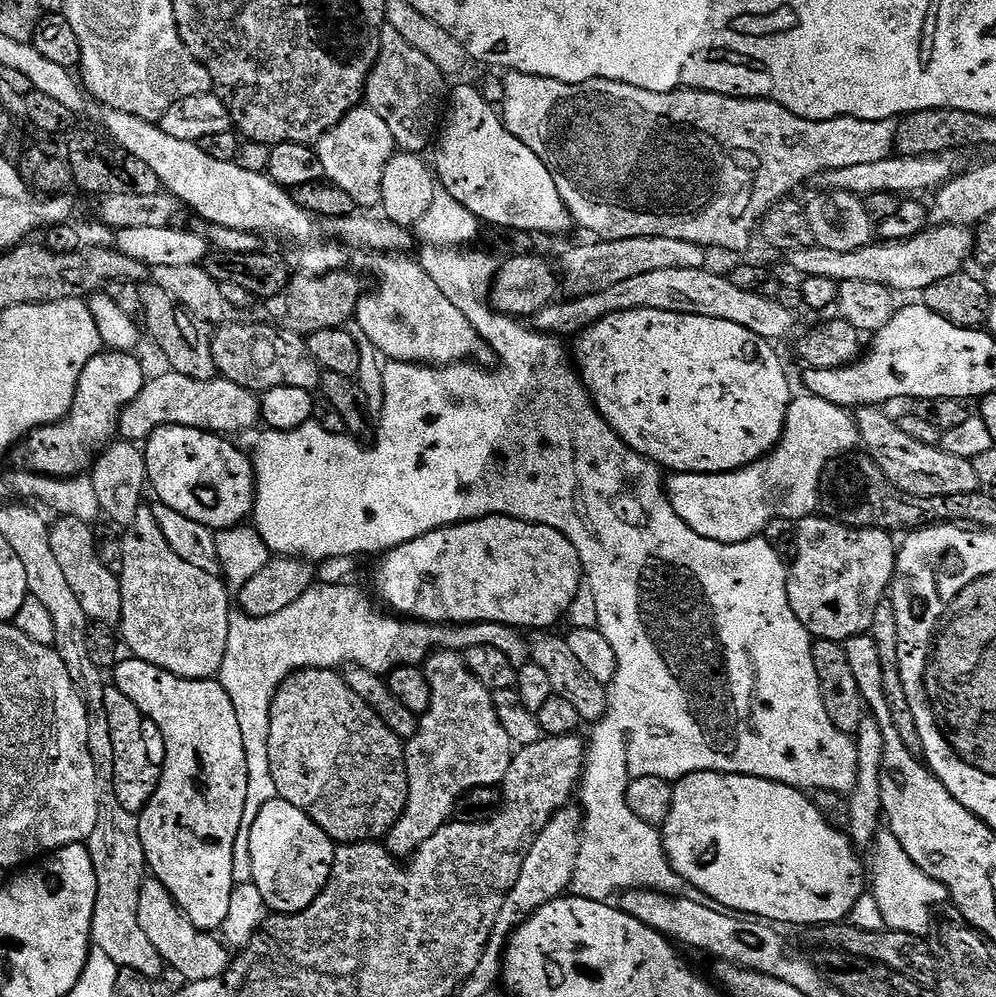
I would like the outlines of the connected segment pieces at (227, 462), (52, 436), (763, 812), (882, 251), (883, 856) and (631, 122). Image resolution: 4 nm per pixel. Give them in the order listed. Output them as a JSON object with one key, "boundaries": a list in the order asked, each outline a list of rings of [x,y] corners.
{"boundaries":[[[[171,424],[165,428],[154,430],[154,434],[148,437],[146,443],[143,445],[142,451],[144,454],[144,465],[148,468],[148,484],[156,491],[156,500],[159,503],[170,506],[170,510],[178,510],[178,514],[186,514],[186,518],[194,518],[194,522],[202,522],[202,526],[211,528],[213,530],[223,530],[225,528],[234,528],[245,523],[244,520],[253,515],[254,505],[256,502],[256,478],[253,472],[252,461],[247,455],[243,456],[234,445],[231,444],[231,439],[225,438],[223,435],[215,432],[209,432],[202,428],[187,428],[186,426],[178,426]]],[[[102,350],[82,370],[72,409],[64,419],[45,428],[36,428],[22,441],[23,467],[42,476],[71,478],[81,475],[93,463],[94,454],[108,447],[120,431],[120,415],[144,389],[144,364],[128,352]]],[[[695,772],[689,776],[683,776],[681,780],[675,781],[672,789],[672,805],[662,825],[662,839],[664,852],[668,855],[668,861],[672,863],[672,869],[686,883],[702,890],[702,894],[714,898],[716,905],[729,913],[759,918],[761,921],[771,922],[776,926],[781,926],[780,924],[823,926],[847,921],[854,902],[858,902],[858,898],[866,892],[866,872],[865,869],[864,872],[860,869],[860,860],[856,857],[858,852],[851,839],[843,831],[829,826],[826,818],[812,805],[811,799],[801,789],[792,788],[788,784],[779,784],[766,778],[735,776],[729,772]]],[[[944,224],[940,227],[929,226],[909,240],[873,242],[858,250],[843,252],[842,250],[826,250],[819,246],[794,250],[787,253],[786,260],[789,260],[800,271],[801,277],[830,278],[837,282],[874,282],[891,288],[896,294],[900,294],[900,292],[922,294],[928,287],[941,281],[942,278],[948,278],[950,275],[965,271],[966,264],[964,263],[973,259],[975,246],[976,237],[971,227]]],[[[877,831],[871,852],[870,894],[874,898],[878,898],[878,906],[882,909],[885,925],[899,932],[927,937],[934,928],[932,908],[938,907],[943,900],[949,899],[948,887],[942,882],[930,878],[930,874],[921,870],[912,861],[910,854],[906,854],[906,850],[902,850],[898,838],[894,838],[894,834],[890,831]]],[[[509,71],[509,72],[508,72],[508,73],[507,73],[507,75],[505,75],[505,76],[508,76],[508,77],[506,77],[506,78],[505,78],[505,80],[504,80],[504,108],[503,108],[503,107],[502,107],[502,119],[503,119],[503,122],[504,122],[504,125],[505,125],[505,126],[506,126],[506,127],[508,127],[508,129],[509,129],[509,130],[510,130],[510,134],[514,134],[514,138],[518,138],[518,139],[519,139],[519,140],[521,140],[521,141],[522,141],[522,142],[526,142],[526,146],[530,146],[530,150],[534,150],[534,154],[538,154],[538,158],[542,158],[542,162],[546,162],[546,170],[550,170],[550,174],[551,174],[551,175],[552,175],[552,177],[553,177],[553,178],[554,178],[554,186],[558,186],[558,194],[562,194],[562,202],[566,202],[566,206],[567,206],[567,207],[568,207],[568,209],[569,209],[569,210],[570,210],[570,214],[571,214],[571,215],[572,215],[572,218],[573,218],[573,221],[575,221],[575,223],[576,223],[576,224],[577,224],[577,225],[579,225],[579,227],[580,227],[580,224],[581,224],[581,226],[582,226],[582,227],[584,227],[584,228],[585,228],[585,230],[586,230],[586,231],[588,231],[588,232],[593,232],[593,234],[594,234],[594,235],[593,235],[593,237],[596,237],[596,238],[599,238],[599,239],[601,239],[601,240],[621,240],[621,239],[622,239],[622,238],[642,238],[642,237],[643,237],[643,236],[661,236],[661,237],[662,237],[662,238],[682,238],[682,239],[683,239],[683,240],[685,240],[685,241],[686,241],[686,242],[694,242],[694,243],[695,243],[695,244],[698,244],[698,245],[701,245],[701,246],[703,246],[703,247],[704,247],[704,248],[705,248],[705,249],[708,249],[708,250],[713,250],[713,249],[712,249],[712,248],[725,248],[725,250],[726,250],[726,251],[728,251],[728,252],[740,252],[740,251],[742,251],[742,250],[743,250],[743,248],[744,248],[744,247],[746,247],[746,246],[747,246],[747,244],[748,244],[748,243],[750,243],[750,242],[751,242],[751,240],[752,240],[752,236],[753,236],[753,240],[754,240],[754,233],[755,233],[755,232],[756,232],[756,231],[757,231],[757,228],[758,228],[758,225],[759,225],[759,223],[760,223],[760,219],[761,219],[761,218],[763,218],[763,217],[764,217],[764,215],[765,215],[765,214],[766,214],[766,210],[767,210],[767,209],[768,209],[768,207],[769,207],[769,206],[770,206],[770,205],[772,205],[772,204],[773,204],[773,203],[774,203],[774,202],[778,202],[778,201],[779,201],[779,200],[783,200],[783,199],[785,199],[785,197],[787,197],[787,196],[788,196],[788,195],[789,195],[789,194],[790,194],[790,193],[793,193],[793,192],[790,192],[790,191],[792,191],[792,190],[793,190],[793,189],[794,189],[794,188],[796,188],[796,187],[798,187],[798,186],[799,186],[799,184],[802,184],[802,183],[804,183],[804,182],[805,182],[805,181],[806,181],[806,180],[808,180],[808,181],[811,181],[811,180],[812,180],[812,179],[813,179],[813,178],[814,178],[814,177],[815,177],[815,176],[817,176],[817,175],[818,175],[818,174],[819,174],[819,173],[820,173],[820,172],[825,172],[825,171],[826,171],[826,170],[838,170],[838,169],[839,169],[839,168],[841,168],[841,167],[842,167],[842,166],[858,166],[858,165],[859,165],[859,164],[863,164],[863,163],[865,163],[865,162],[882,162],[882,161],[883,161],[883,160],[885,160],[885,159],[886,159],[886,157],[888,157],[888,156],[891,156],[891,155],[893,155],[893,152],[894,152],[894,149],[895,149],[895,146],[896,146],[896,126],[897,126],[897,121],[896,121],[896,120],[859,120],[859,119],[858,119],[858,118],[850,118],[850,117],[849,117],[849,116],[839,116],[839,117],[838,117],[838,118],[834,118],[834,119],[833,119],[833,120],[807,120],[807,119],[806,119],[806,118],[798,118],[798,117],[797,117],[797,116],[795,116],[795,115],[794,115],[794,114],[793,114],[793,113],[792,113],[792,112],[791,112],[791,111],[790,111],[790,110],[786,110],[786,109],[785,109],[785,108],[783,108],[783,106],[781,106],[781,104],[776,104],[776,103],[775,103],[775,102],[773,102],[773,101],[772,101],[772,100],[761,100],[761,99],[759,99],[759,98],[737,98],[737,97],[734,97],[734,96],[723,96],[723,95],[722,95],[722,94],[714,94],[714,93],[713,93],[713,92],[697,92],[697,91],[695,91],[695,90],[677,90],[677,91],[674,91],[674,92],[651,92],[651,91],[650,91],[650,90],[642,90],[642,89],[641,89],[641,88],[639,88],[639,87],[638,87],[638,86],[630,86],[630,85],[629,85],[629,84],[623,84],[623,83],[622,83],[622,82],[614,82],[614,81],[613,81],[613,80],[591,80],[591,81],[590,81],[590,82],[582,82],[582,83],[581,83],[581,84],[567,84],[567,83],[566,83],[566,82],[558,82],[558,81],[557,81],[557,80],[551,80],[551,79],[550,79],[550,78],[542,78],[542,77],[541,77],[541,76],[531,76],[531,75],[530,75],[530,74],[522,74],[522,73],[521,73],[521,72],[514,72],[514,71]]]]}

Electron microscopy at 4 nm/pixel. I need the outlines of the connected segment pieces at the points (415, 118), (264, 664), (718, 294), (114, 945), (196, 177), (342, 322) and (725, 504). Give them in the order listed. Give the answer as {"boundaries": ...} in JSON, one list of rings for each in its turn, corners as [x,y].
{"boundaries":[[[[385,27],[381,31],[380,53],[364,86],[364,100],[367,107],[372,108],[374,114],[386,122],[386,126],[390,126],[390,134],[396,139],[401,153],[423,153],[432,135],[434,140],[446,104],[444,83],[446,77],[438,70],[438,66],[434,66],[426,54],[414,50],[414,46],[410,46],[410,42],[406,42],[398,30]]],[[[320,584],[309,588],[306,595],[298,598],[298,602],[294,602],[286,610],[282,610],[278,614],[270,614],[269,616],[246,616],[243,614],[233,615],[230,622],[230,638],[226,646],[226,658],[222,658],[222,666],[218,673],[220,685],[226,690],[226,694],[230,694],[230,702],[234,702],[234,714],[238,714],[238,727],[242,730],[242,746],[246,750],[246,770],[248,771],[248,785],[246,786],[246,810],[242,814],[242,826],[238,830],[238,842],[234,842],[234,878],[237,884],[252,883],[252,867],[250,866],[250,830],[254,826],[254,818],[258,818],[258,810],[262,806],[266,806],[266,802],[277,799],[276,783],[274,782],[274,774],[270,770],[270,750],[268,743],[270,742],[270,714],[272,713],[272,699],[276,697],[276,691],[280,689],[280,683],[292,675],[294,672],[300,672],[303,668],[330,668],[333,670],[343,669],[345,666],[355,666],[359,669],[365,668],[370,670],[374,676],[383,677],[385,674],[392,671],[394,668],[402,666],[417,666],[423,665],[424,661],[437,650],[448,649],[454,652],[463,653],[465,649],[474,646],[494,646],[497,650],[502,650],[502,653],[511,657],[512,664],[517,668],[525,668],[530,662],[530,644],[527,639],[523,640],[521,633],[517,629],[510,628],[506,624],[457,624],[448,626],[442,624],[425,624],[422,620],[413,620],[411,618],[401,618],[396,614],[387,614],[383,616],[378,609],[372,605],[373,597],[363,592],[360,588],[355,588],[352,584]]],[[[707,267],[694,270],[654,270],[650,274],[638,274],[627,282],[617,282],[615,286],[598,290],[589,296],[565,299],[565,304],[557,302],[536,312],[535,331],[546,332],[550,336],[572,338],[614,312],[649,308],[734,322],[734,326],[746,326],[746,330],[769,342],[777,342],[776,340],[791,334],[797,317],[790,310],[786,310],[786,306],[779,304],[773,297],[741,290],[734,286],[734,282],[727,275],[719,276],[716,272],[708,271]]],[[[109,795],[103,801],[98,826],[94,826],[94,834],[90,834],[86,847],[96,871],[96,901],[92,903],[93,945],[100,948],[102,954],[107,954],[115,962],[117,968],[138,970],[138,974],[142,974],[147,980],[159,981],[159,976],[166,972],[164,959],[158,954],[158,950],[154,950],[154,942],[150,942],[150,938],[146,938],[142,925],[138,923],[138,898],[140,897],[140,888],[146,879],[139,819],[133,813],[122,810],[118,798]]],[[[113,108],[107,109],[104,114],[104,126],[109,132],[107,135],[114,141],[116,147],[124,148],[130,154],[134,154],[134,158],[142,158],[142,162],[146,162],[146,166],[150,166],[150,170],[158,174],[161,185],[176,196],[183,205],[188,207],[189,204],[202,219],[209,220],[209,225],[243,229],[244,232],[257,234],[273,232],[276,236],[289,236],[292,240],[311,234],[313,216],[298,207],[292,201],[291,195],[265,173],[251,173],[235,162],[218,162],[218,158],[210,158],[210,154],[206,154],[206,150],[202,150],[199,143],[182,138],[170,138],[170,134],[163,132],[159,123],[151,120],[143,120]]],[[[329,270],[323,276],[299,275],[293,275],[286,287],[263,305],[264,312],[268,315],[265,317],[276,327],[307,334],[345,327],[349,323],[347,320],[351,321],[355,317],[362,289],[359,278],[352,270]]],[[[797,395],[788,407],[784,432],[768,455],[761,460],[747,464],[733,472],[715,472],[714,474],[694,474],[678,472],[669,475],[666,480],[666,491],[674,514],[690,526],[702,538],[710,538],[723,544],[737,544],[752,540],[761,535],[764,527],[775,520],[799,522],[813,515],[820,508],[820,479],[824,467],[841,454],[853,451],[852,447],[860,444],[860,431],[856,428],[855,419],[837,404],[826,402],[817,396]]]]}

